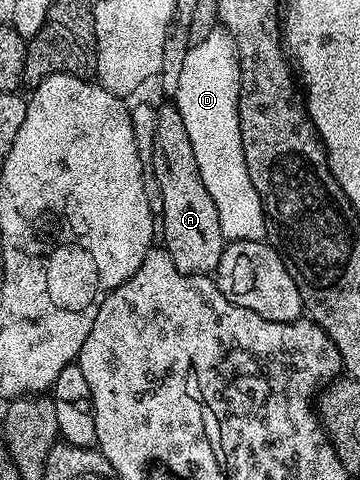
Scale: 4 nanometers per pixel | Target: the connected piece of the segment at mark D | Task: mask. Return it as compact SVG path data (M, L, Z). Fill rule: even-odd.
M218 28L210 32L206 40L191 43L179 75L174 105L186 124L187 134L190 135L190 144L194 147L194 160L198 160L198 172L202 176L202 184L206 184L206 192L210 192L214 200L214 208L218 208L218 224L222 224L225 239L229 243L262 242L269 237L270 227L268 219L264 216L264 205L260 199L260 193L258 188L254 188L254 180L250 180L250 172L246 168L246 156L242 152L242 132L238 120L239 99L240 61L236 45L227 30Z

